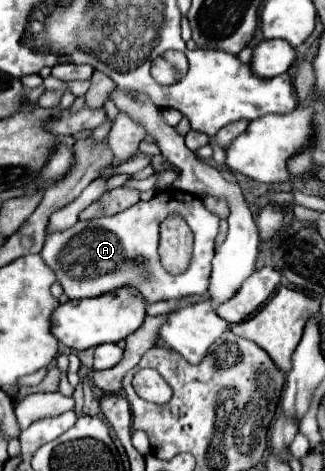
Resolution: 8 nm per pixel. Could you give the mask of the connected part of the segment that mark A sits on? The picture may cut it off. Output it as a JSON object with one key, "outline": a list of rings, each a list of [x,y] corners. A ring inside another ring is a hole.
{"outline":[[[164,190],[154,194],[148,202],[140,200],[114,216],[76,222],[64,232],[50,234],[40,256],[54,270],[68,298],[94,298],[100,294],[116,292],[120,288],[134,288],[144,296],[146,304],[162,300],[172,302],[206,294],[218,224],[218,214],[210,212],[204,202],[200,202],[200,196],[180,190]],[[170,214],[182,214],[194,232],[190,266],[178,276],[166,272],[158,256],[158,226]]]}

